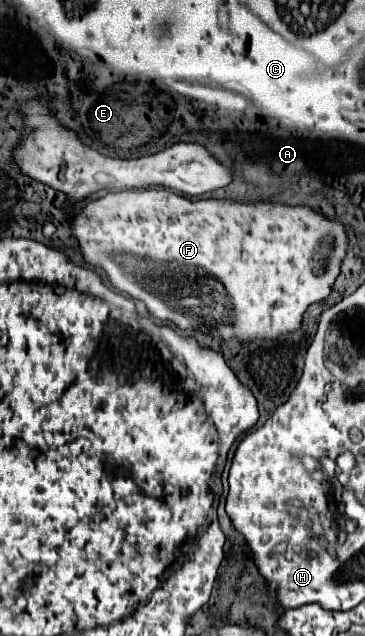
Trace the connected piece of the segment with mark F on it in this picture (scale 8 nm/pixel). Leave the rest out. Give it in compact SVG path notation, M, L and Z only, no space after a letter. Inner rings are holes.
M151 189L151 191L139 191L139 193L137 191L113 191L113 193L109 193L109 195L105 195L105 197L97 199L97 201L89 201L77 215L73 215L73 219L69 221L69 227L71 227L71 235L79 243L79 253L83 257L83 261L87 265L91 265L91 267L101 267L115 289L119 289L123 293L129 293L133 299L145 303L147 311L153 317L161 319L163 323L175 323L183 331L187 331L187 329L209 331L211 337L217 339L217 341L229 341L229 339L237 339L241 343L247 343L247 341L279 341L283 335L299 331L301 325L303 325L305 311L313 303L321 303L323 299L327 299L331 295L333 283L341 275L341 263L343 263L343 259L345 259L345 255L349 251L347 227L343 223L339 223L339 221L327 219L323 213L319 213L319 211L307 207L307 205L283 205L283 203L269 203L269 201L239 203L239 201L233 201L233 199L201 199L197 201L187 196L173 193L173 191L165 191L165 189ZM325 235L333 237L331 265L329 265L329 269L325 271L323 277L315 277L311 273L311 267L309 267L310 255L313 253L313 247Z

